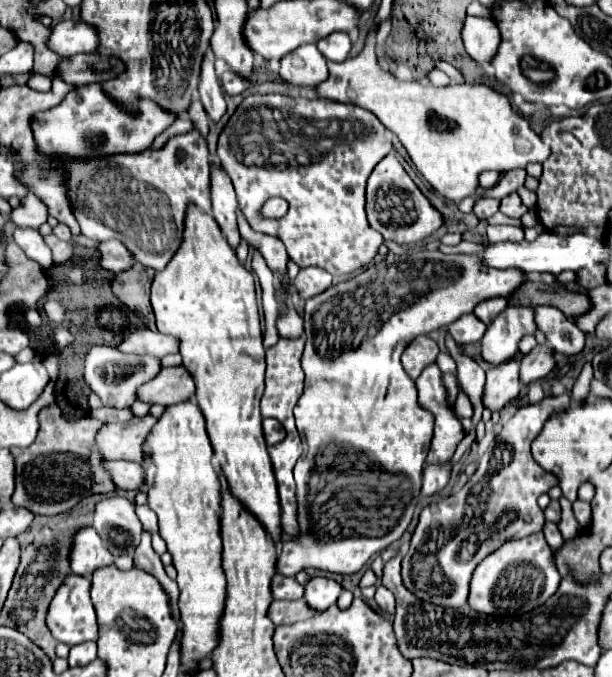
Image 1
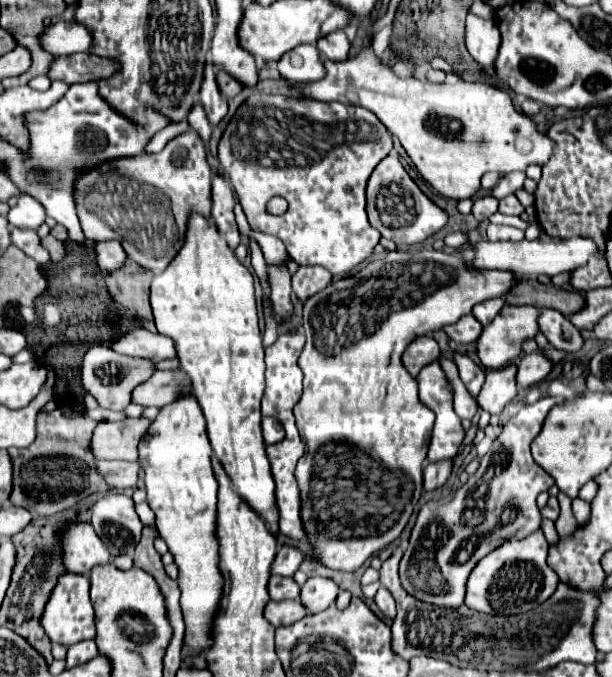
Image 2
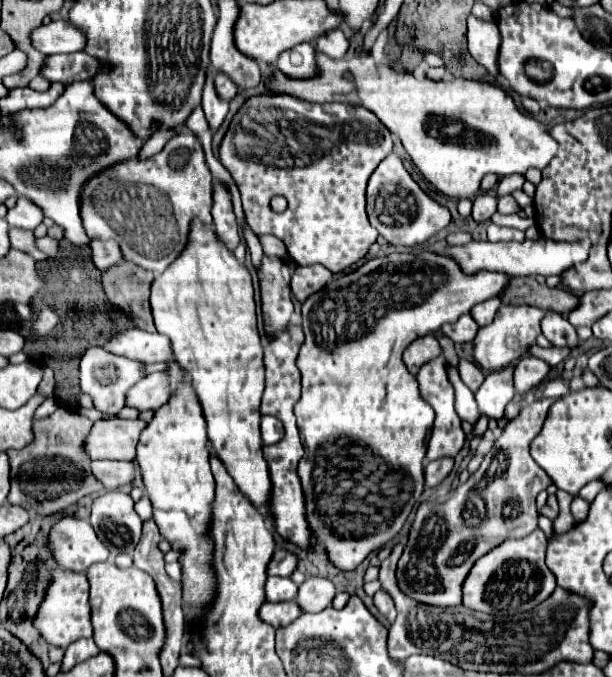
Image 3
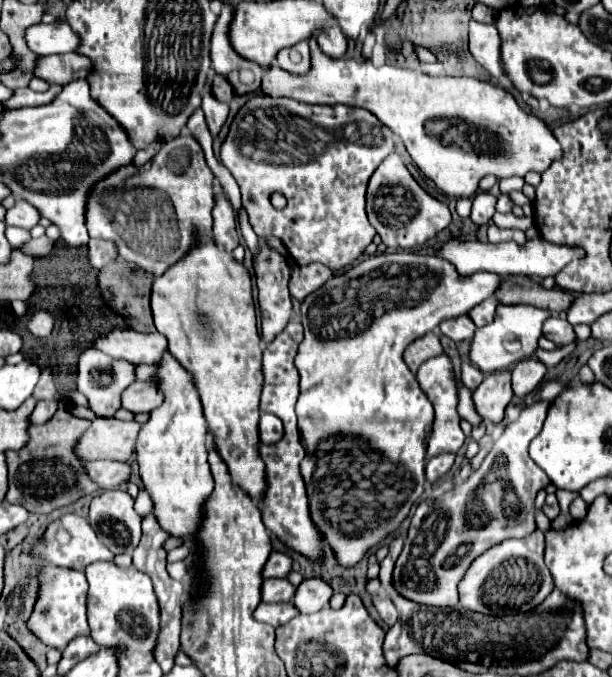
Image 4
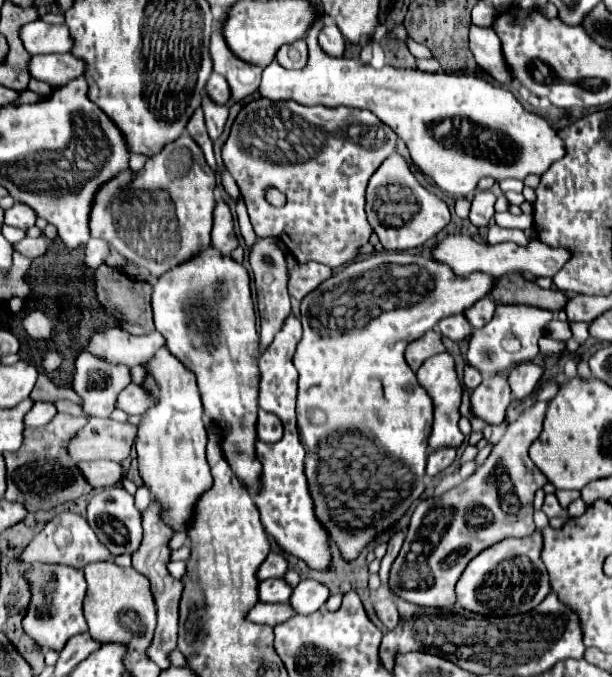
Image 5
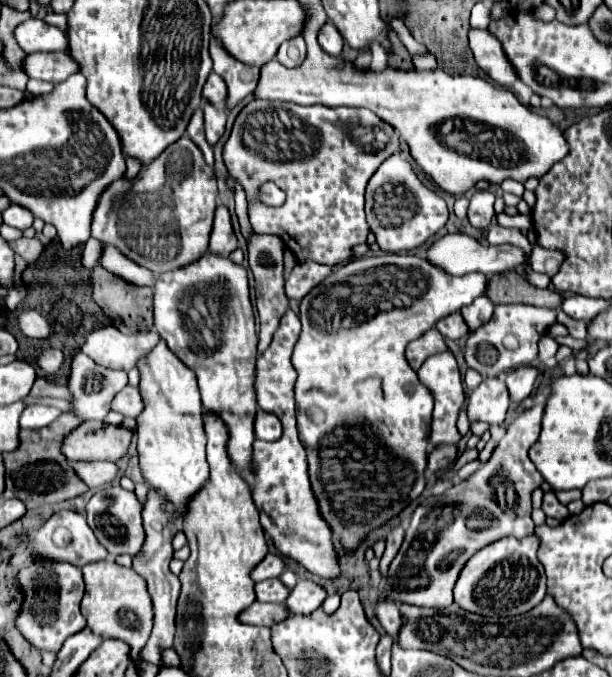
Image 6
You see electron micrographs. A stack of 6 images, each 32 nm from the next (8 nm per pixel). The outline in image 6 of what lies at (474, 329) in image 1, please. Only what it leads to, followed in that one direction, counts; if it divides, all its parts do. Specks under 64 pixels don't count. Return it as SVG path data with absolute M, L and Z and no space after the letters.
M454 312L442 320L436 322L436 328L438 332L444 336L444 338L450 338L450 340L458 340L458 338L464 338L470 330L466 326L466 322L462 320L460 312Z

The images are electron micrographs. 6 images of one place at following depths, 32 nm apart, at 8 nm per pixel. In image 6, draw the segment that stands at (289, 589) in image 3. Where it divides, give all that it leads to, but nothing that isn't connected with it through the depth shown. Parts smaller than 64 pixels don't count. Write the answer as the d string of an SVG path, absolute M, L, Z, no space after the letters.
M278 578L262 580L254 586L254 590L256 590L258 602L284 602L288 598L288 592L290 592Z

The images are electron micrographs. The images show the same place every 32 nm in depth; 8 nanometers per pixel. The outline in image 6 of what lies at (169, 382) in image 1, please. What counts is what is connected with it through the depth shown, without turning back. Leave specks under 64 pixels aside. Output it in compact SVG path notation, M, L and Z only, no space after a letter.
M126 386L112 400L112 412L120 412L126 418L136 418L142 412L142 408L144 404L140 400L140 392L138 388L132 388L132 386Z

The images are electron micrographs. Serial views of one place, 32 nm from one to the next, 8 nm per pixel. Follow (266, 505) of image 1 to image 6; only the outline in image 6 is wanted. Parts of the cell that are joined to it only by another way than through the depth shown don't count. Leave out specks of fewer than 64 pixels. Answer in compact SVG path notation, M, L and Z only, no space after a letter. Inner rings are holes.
M204 254L200 260L192 262L192 266L184 266L172 272L164 272L156 280L154 288L154 324L158 334L166 340L168 348L190 368L196 372L198 388L202 396L204 410L216 412L222 420L226 420L230 428L228 454L230 460L238 466L242 474L250 474L252 470L252 442L254 428L252 420L256 414L256 394L252 388L254 380L254 364L256 364L256 344L258 336L254 330L254 314L248 294L248 278L246 270L228 258L218 258L212 254ZM190 346L204 346L202 352L190 350Z

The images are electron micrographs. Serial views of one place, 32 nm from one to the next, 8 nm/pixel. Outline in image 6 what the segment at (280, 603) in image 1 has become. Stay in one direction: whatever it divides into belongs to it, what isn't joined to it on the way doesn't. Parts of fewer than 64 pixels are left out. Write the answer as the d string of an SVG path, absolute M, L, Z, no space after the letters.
M252 604L246 610L240 612L238 620L242 624L252 624L252 626L272 626L288 616L288 610L284 604Z

